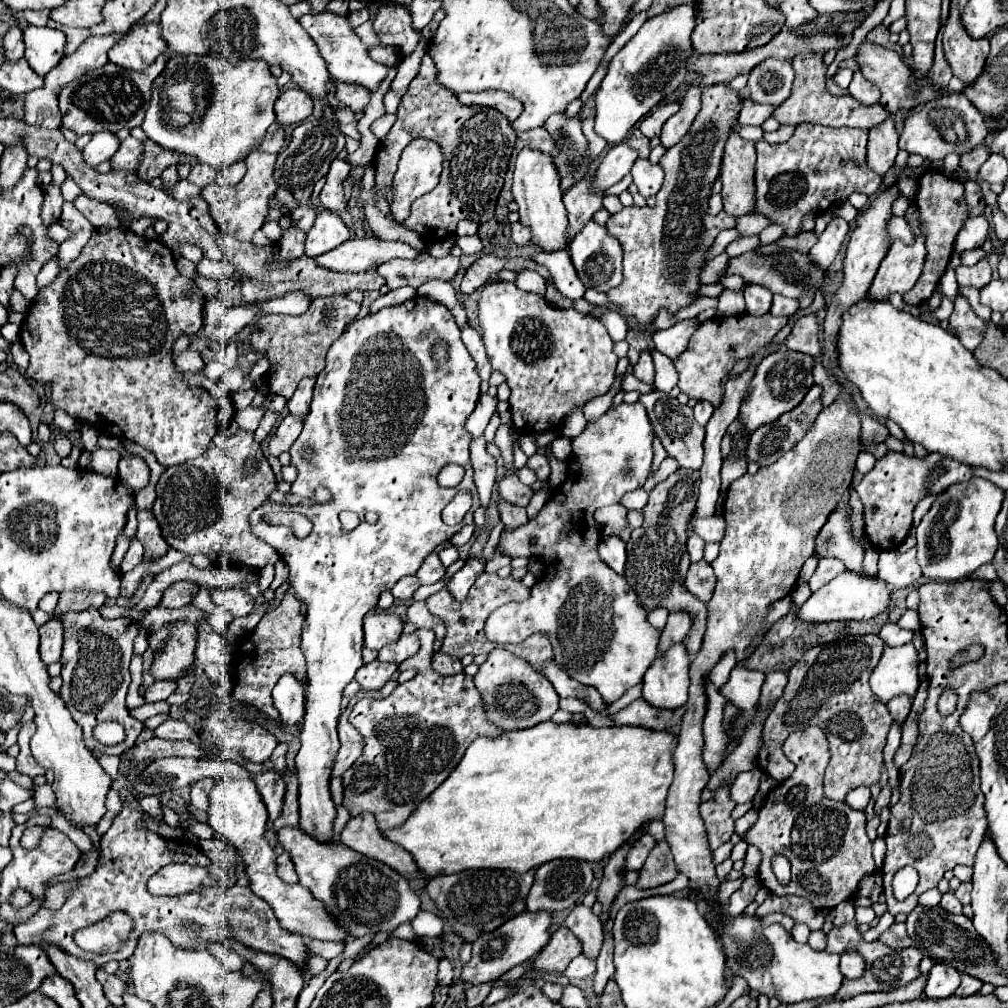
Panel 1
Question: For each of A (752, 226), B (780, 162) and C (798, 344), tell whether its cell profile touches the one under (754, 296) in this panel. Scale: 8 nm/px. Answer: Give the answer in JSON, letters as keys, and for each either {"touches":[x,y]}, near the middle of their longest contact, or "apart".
{"A":"apart","B":"apart","C":"apart"}

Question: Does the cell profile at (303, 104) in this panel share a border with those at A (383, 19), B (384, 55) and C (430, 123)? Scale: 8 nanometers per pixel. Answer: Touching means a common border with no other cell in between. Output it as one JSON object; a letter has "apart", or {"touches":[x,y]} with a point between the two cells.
{"A":"apart","B":"apart","C":"apart"}

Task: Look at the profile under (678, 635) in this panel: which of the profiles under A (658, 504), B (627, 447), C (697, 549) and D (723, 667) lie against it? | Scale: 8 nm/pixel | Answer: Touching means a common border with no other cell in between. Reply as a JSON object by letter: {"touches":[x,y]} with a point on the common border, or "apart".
{"A":{"touches":[690,619]},"B":{"touches":[658,643]},"C":"apart","D":"apart"}

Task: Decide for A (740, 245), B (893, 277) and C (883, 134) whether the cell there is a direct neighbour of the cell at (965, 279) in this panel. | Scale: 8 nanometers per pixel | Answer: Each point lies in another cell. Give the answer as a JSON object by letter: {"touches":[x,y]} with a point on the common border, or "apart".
{"A":"apart","B":"apart","C":"apart"}

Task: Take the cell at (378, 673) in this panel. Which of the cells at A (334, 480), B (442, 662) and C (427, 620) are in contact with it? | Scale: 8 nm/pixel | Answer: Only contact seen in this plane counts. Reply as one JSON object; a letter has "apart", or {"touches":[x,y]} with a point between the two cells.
{"A":{"touches":[357,671]},"B":"apart","C":"apart"}

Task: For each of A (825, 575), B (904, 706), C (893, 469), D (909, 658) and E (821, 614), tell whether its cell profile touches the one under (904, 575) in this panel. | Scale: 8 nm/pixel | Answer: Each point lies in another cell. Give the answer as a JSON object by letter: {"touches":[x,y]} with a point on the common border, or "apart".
{"A":"apart","B":"apart","C":{"touches":[888,550]},"D":"apart","E":{"touches":[885,582]}}

